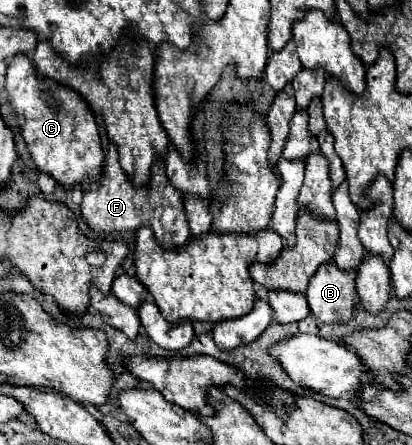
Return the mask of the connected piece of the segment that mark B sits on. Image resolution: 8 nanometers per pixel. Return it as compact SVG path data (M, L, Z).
M334 262L320 266L308 284L308 306L322 324L346 324L352 320L358 294L356 272L342 272Z

